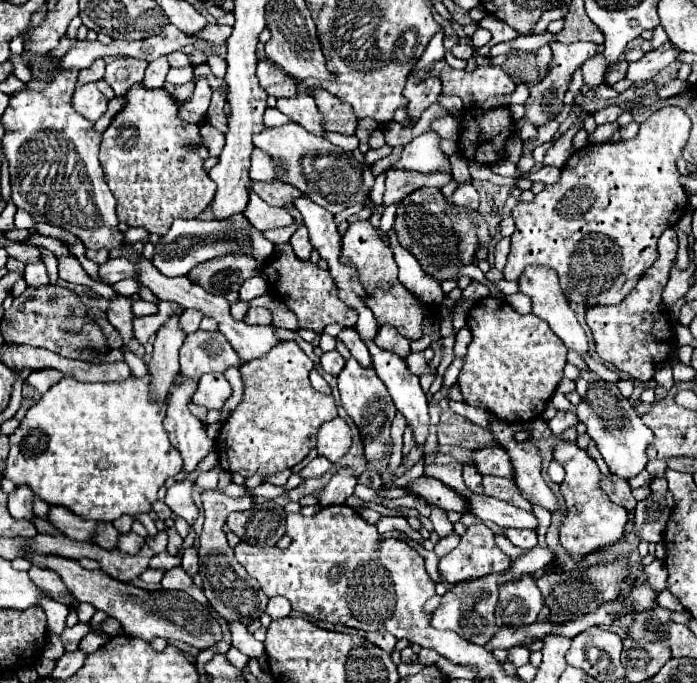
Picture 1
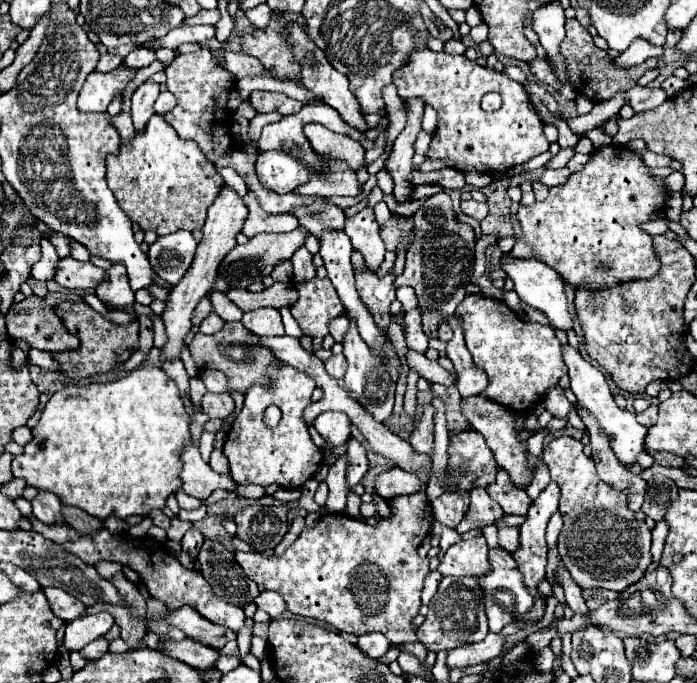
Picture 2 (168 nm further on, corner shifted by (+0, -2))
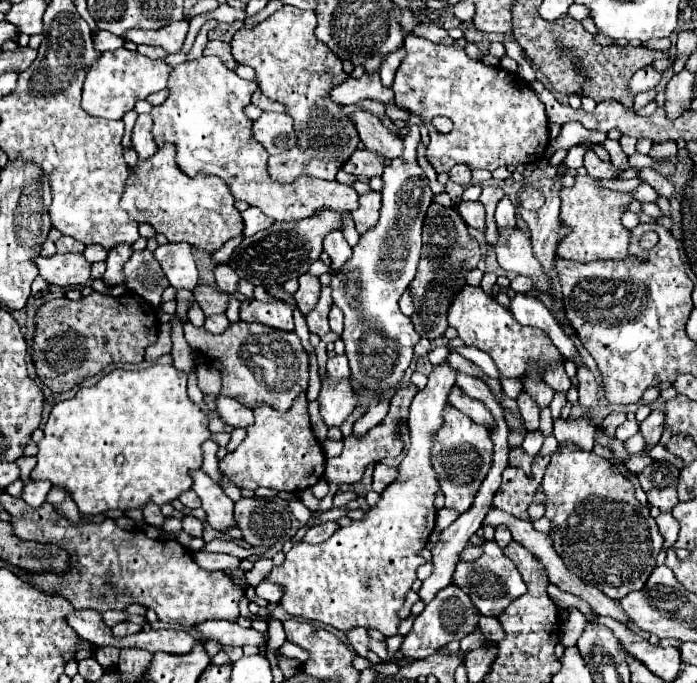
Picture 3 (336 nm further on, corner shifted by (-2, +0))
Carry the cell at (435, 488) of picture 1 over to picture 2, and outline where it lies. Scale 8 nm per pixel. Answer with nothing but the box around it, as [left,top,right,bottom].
[375,468,423,500]

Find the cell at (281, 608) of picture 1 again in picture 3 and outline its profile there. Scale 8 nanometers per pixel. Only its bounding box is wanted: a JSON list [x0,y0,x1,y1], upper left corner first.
[255,580,283,602]

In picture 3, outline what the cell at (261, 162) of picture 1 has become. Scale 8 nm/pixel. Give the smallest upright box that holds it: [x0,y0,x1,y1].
[231,6,359,182]

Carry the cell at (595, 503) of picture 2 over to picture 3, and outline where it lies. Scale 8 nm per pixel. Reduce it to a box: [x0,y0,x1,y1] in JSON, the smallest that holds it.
[543,442,663,600]

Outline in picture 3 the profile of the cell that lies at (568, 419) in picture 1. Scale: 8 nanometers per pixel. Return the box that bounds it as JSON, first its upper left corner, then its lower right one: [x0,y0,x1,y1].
[543,362,571,392]

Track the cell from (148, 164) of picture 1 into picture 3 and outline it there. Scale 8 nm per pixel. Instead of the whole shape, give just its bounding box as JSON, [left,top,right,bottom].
[121,144,243,254]

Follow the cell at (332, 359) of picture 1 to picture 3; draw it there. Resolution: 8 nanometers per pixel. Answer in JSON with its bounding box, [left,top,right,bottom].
[327,356,351,380]

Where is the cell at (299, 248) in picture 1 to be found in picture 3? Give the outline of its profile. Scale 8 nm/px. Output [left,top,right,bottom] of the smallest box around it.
[293,274,321,316]

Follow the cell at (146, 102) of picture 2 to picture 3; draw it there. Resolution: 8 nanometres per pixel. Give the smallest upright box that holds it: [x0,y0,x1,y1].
[133,116,157,160]

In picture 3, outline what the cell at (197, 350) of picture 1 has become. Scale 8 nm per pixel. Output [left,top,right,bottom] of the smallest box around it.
[183,322,309,412]

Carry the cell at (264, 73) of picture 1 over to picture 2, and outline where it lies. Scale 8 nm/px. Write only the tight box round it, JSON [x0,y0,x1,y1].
[251,90,303,116]

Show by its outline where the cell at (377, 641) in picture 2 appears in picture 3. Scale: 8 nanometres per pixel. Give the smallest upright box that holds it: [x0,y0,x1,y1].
[347,628,369,656]

